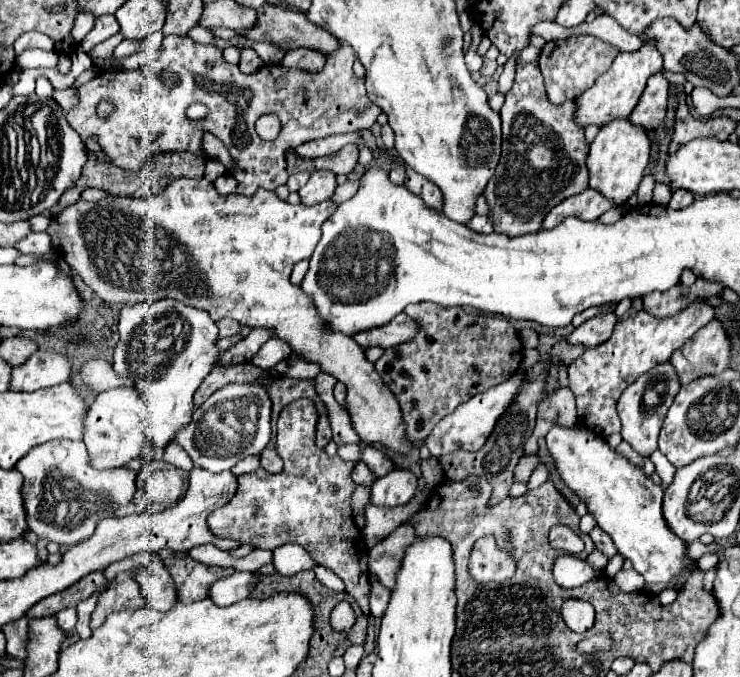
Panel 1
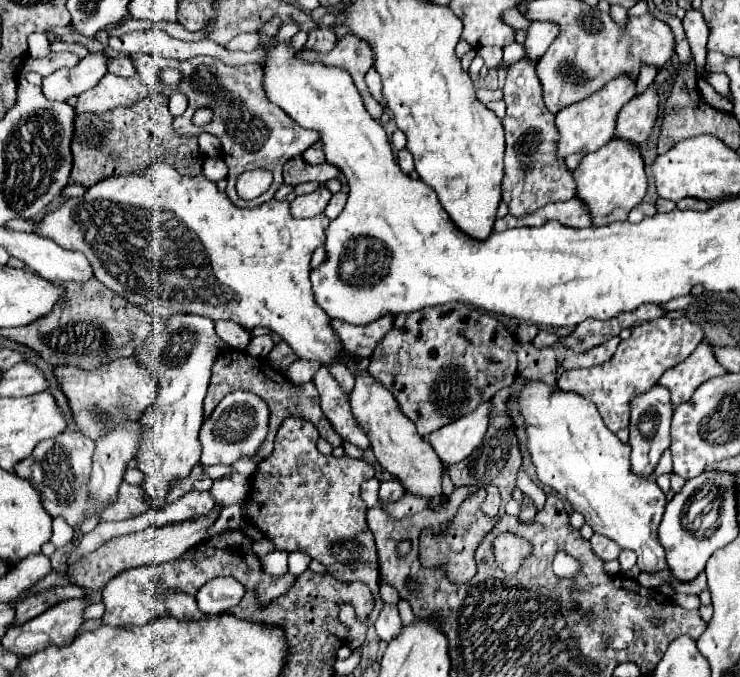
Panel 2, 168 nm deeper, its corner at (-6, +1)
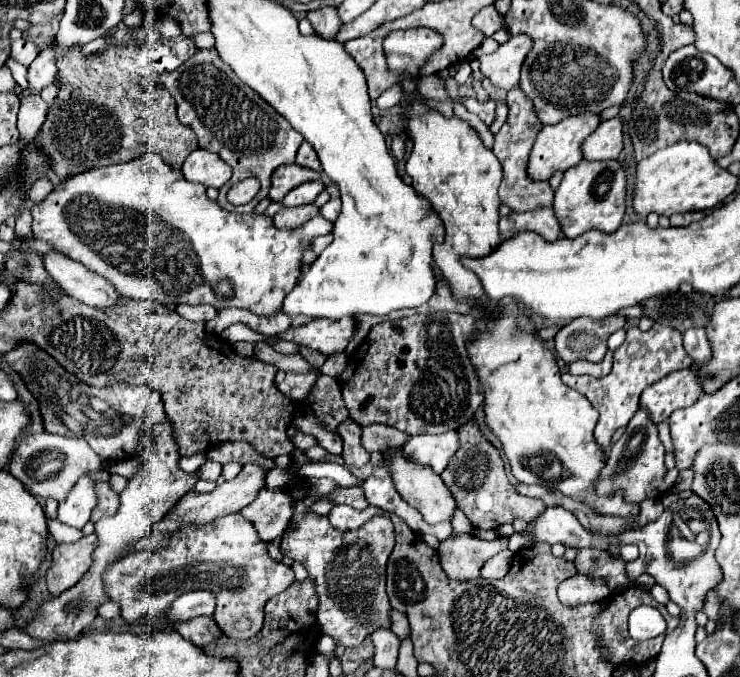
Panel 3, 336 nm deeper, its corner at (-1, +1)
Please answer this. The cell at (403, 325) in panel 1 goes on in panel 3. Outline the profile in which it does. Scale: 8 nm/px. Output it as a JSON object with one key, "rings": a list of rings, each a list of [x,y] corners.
{"rings":[[[343,318],[343,320],[311,320],[301,328],[289,328],[287,332],[279,334],[281,340],[293,340],[297,344],[309,346],[321,354],[337,354],[347,348],[347,344],[355,338],[357,320]]]}

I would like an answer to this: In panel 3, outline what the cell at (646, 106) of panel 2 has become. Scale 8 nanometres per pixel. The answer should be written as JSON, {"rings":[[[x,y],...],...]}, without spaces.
{"rings":[[[621,116],[603,120],[599,128],[583,142],[585,160],[613,160],[623,150],[623,120]]]}

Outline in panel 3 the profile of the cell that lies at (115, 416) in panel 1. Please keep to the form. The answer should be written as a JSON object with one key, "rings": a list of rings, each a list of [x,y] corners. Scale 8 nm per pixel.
{"rings":[[[81,476],[77,480],[77,484],[73,486],[73,490],[69,492],[67,500],[63,504],[59,504],[57,510],[57,520],[75,528],[83,528],[89,518],[91,512],[97,506],[97,492],[95,492],[95,484],[97,480],[91,476]]]}

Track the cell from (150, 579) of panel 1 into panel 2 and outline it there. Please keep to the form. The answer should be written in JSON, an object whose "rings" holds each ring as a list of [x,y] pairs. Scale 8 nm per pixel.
{"rings":[[[170,592],[164,596],[166,598],[166,606],[170,610],[170,616],[174,616],[176,620],[206,620],[208,616],[202,614],[196,606],[196,600],[192,596],[186,596],[182,592]]]}

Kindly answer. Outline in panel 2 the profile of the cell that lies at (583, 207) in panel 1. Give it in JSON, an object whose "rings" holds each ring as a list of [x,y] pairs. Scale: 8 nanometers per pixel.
{"rings":[[[572,198],[572,200],[566,200],[566,202],[546,204],[544,208],[536,210],[528,216],[522,216],[522,218],[516,218],[516,216],[510,216],[510,214],[504,216],[504,218],[498,218],[496,224],[494,224],[494,230],[502,232],[502,230],[508,230],[508,228],[516,228],[516,226],[542,226],[550,220],[566,224],[568,228],[588,228],[588,226],[592,226],[592,218],[582,208],[582,202]]]}

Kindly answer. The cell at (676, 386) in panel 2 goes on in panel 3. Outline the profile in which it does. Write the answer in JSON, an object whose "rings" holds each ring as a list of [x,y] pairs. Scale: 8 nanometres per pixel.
{"rings":[[[687,368],[671,372],[663,380],[651,384],[641,396],[641,406],[645,406],[651,418],[661,424],[671,416],[671,412],[691,406],[701,394],[703,384],[697,376],[697,370]]]}

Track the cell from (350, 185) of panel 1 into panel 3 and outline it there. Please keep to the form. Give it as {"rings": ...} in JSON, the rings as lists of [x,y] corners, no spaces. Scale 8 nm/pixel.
{"rings":[[[331,198],[331,200],[321,208],[321,216],[327,218],[329,222],[335,222],[337,216],[339,216],[339,210],[341,210],[341,200],[339,200],[339,198]]]}

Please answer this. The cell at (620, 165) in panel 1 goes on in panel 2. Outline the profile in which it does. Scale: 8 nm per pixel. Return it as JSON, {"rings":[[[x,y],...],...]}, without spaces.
{"rings":[[[612,138],[594,154],[586,154],[572,172],[572,178],[576,180],[576,198],[592,216],[592,226],[608,226],[626,220],[628,212],[638,206],[646,194],[646,174],[640,150],[618,138]]]}

